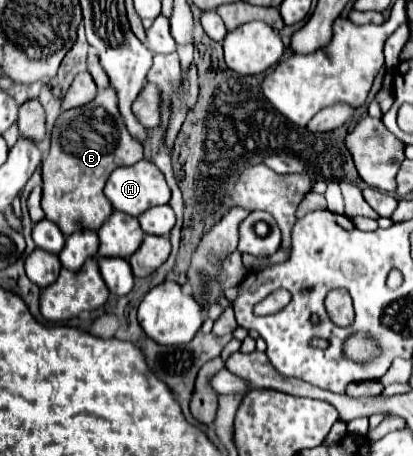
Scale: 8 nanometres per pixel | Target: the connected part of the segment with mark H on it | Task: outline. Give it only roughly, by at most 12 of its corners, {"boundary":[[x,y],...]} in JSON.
{"boundary":[[148,160],[116,168],[104,194],[140,216],[170,200],[164,174]]}

